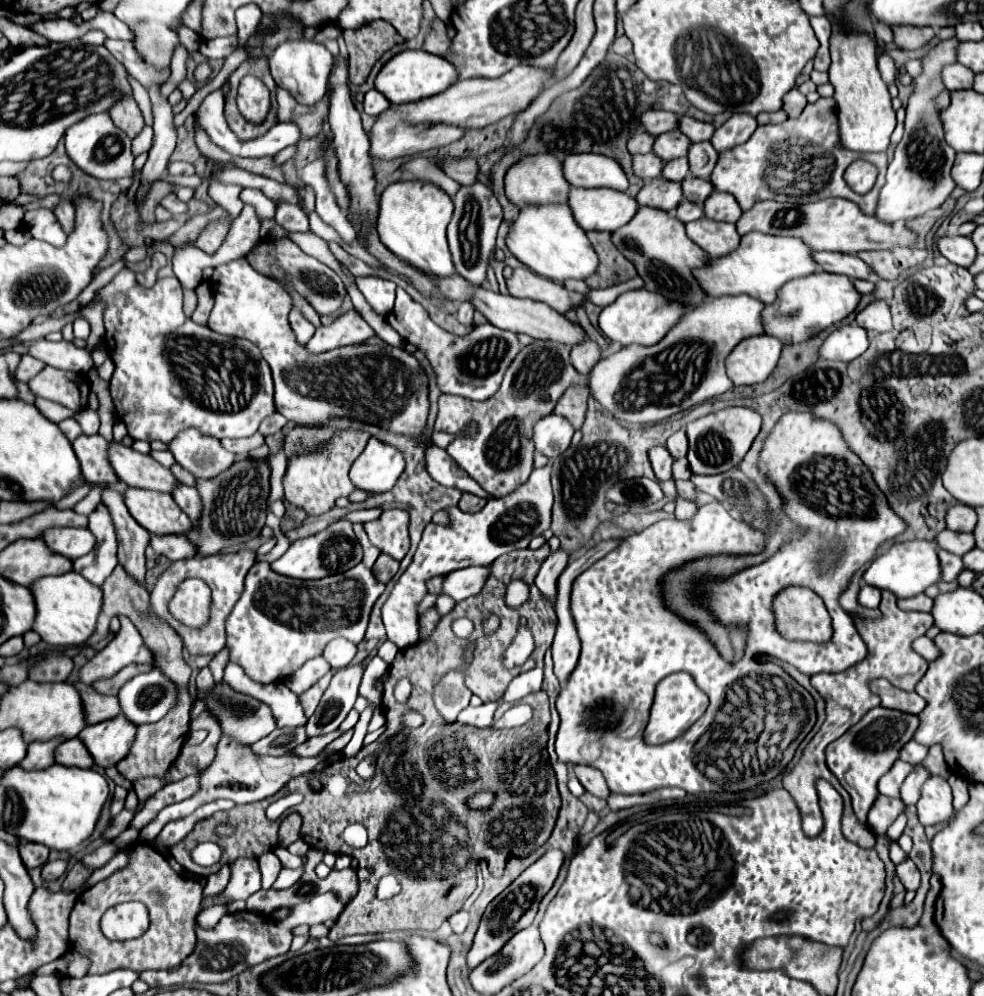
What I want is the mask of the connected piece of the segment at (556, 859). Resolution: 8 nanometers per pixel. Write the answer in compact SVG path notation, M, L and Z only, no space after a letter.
M554 848L548 850L542 858L538 858L530 868L526 868L504 892L500 892L488 904L488 908L486 908L482 920L480 920L474 944L472 944L470 952L468 952L468 966L470 966L470 970L476 968L488 956L496 954L516 932L520 932L522 928L532 924L532 920L534 920L534 916L538 912L538 904L540 904L542 896L552 888L562 862L564 862L562 850L554 850Z

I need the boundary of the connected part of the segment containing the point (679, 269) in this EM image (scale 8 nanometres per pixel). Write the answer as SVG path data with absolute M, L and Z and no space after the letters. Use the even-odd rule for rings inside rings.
M644 206L628 224L612 234L612 242L636 266L646 290L662 294L664 298L688 308L696 308L706 300L706 292L700 288L692 270L706 266L708 254L686 236L684 224L674 218L674 214Z

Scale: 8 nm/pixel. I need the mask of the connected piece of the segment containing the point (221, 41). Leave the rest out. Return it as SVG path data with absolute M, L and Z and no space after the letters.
M228 36L228 38L216 38L216 40L206 40L200 46L200 52L208 58L208 60L216 60L216 58L226 58L234 52L234 48L238 46L238 36Z

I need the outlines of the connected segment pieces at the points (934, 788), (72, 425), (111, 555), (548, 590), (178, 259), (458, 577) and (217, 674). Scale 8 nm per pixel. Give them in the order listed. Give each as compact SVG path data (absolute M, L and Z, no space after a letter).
M930 776L922 786L922 796L916 806L922 826L950 820L954 808L952 808L952 788L948 780L942 776Z
M68 418L68 420L60 422L58 426L62 428L62 432L66 434L68 440L74 440L74 438L76 438L78 434L83 434L80 425L78 424L78 422L76 422L76 420L74 420L74 418Z
M102 504L90 514L88 528L96 536L96 548L90 554L74 560L74 572L82 574L88 582L96 586L102 586L104 580L112 574L112 570L118 564L118 558L116 558L118 542L116 542L114 526L108 510L104 510Z
M564 550L552 552L540 566L538 574L536 574L536 586L554 600L554 580L560 576L560 572L566 568L568 564L568 554Z
M186 244L174 252L172 264L174 264L174 274L180 280L182 288L196 290L198 284L202 282L202 268L216 266L216 260L214 256L208 256L206 252Z
M472 566L472 568L464 568L464 570L454 570L452 574L444 576L440 596L450 596L454 602L470 598L482 590L486 576L488 576L486 566Z
M222 648L222 650L214 656L214 660L208 664L208 666L210 666L210 670L212 670L212 674L214 674L214 680L218 680L218 682L220 682L220 678L222 678L222 672L224 672L226 664L228 664L228 650L226 650L226 648Z

